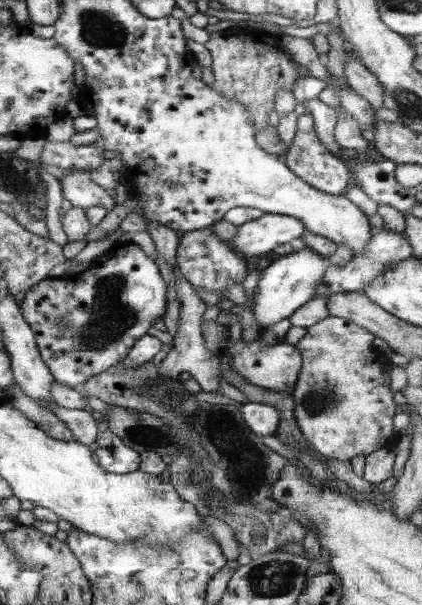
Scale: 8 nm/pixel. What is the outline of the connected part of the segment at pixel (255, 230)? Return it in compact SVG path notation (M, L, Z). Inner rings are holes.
M263 212L260 218L238 226L237 233L233 240L231 240L231 243L233 243L233 249L236 249L236 252L239 252L249 260L255 261L262 253L274 251L282 244L299 242L305 232L305 224L297 218L290 215Z

